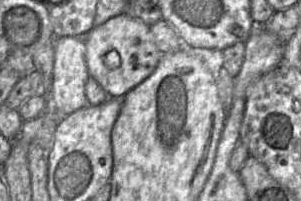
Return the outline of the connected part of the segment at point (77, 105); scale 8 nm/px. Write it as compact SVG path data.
M84 37L55 38L52 107L68 116L87 106L85 85L89 76Z

